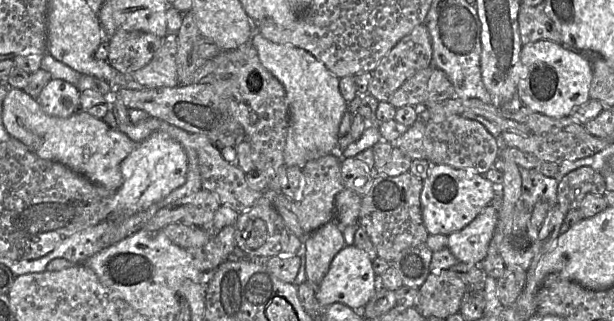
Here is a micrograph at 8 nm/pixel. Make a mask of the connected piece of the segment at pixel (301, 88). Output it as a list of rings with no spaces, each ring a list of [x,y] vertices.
[[[260,33],[252,39],[259,60],[286,91],[290,124],[284,148],[286,166],[302,168],[308,161],[328,154],[342,155],[338,148],[339,125],[347,110],[347,102],[339,90],[339,78],[311,53],[293,45],[276,44]]]

